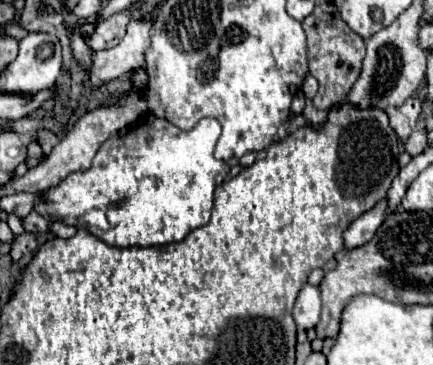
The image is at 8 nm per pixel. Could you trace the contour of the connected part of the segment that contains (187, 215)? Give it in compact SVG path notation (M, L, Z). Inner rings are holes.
M146 114L144 118L134 122L134 128L120 130L116 136L110 136L98 150L92 160L92 166L84 172L72 172L64 184L56 188L46 188L36 196L44 196L44 204L36 204L36 212L44 218L52 218L64 222L68 226L86 228L96 238L104 240L110 246L164 246L172 242L180 242L188 232L198 226L208 224L212 210L214 188L228 178L230 166L224 160L214 158L214 146L220 138L218 120L204 118L192 130L180 130L172 122ZM90 210L104 210L110 222L110 230L102 232L96 226L88 226L82 222L82 216Z

